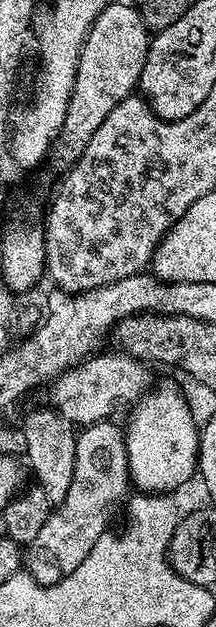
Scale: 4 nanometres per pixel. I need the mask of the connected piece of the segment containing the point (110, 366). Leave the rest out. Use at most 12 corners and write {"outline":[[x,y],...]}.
{"outline":[[96,354],[55,377],[53,407],[72,425],[109,419],[151,389],[149,367]]}

